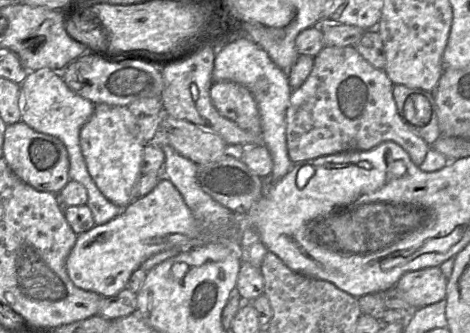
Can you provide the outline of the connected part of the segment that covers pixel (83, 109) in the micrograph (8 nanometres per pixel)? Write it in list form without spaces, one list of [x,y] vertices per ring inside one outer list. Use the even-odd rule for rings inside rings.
[[[49,68],[29,71],[20,84],[19,108],[21,121],[39,133],[54,136],[65,145],[69,158],[69,179],[81,183],[87,190],[87,206],[90,208],[95,225],[109,222],[120,214],[123,208],[110,202],[98,189],[88,173],[79,143],[82,126],[94,112],[95,105],[68,88],[59,72]]]

